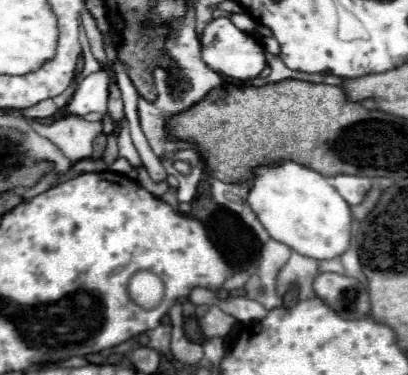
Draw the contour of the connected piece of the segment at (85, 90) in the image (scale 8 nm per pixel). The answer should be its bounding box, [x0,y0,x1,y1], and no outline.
[65,70,113,116]

